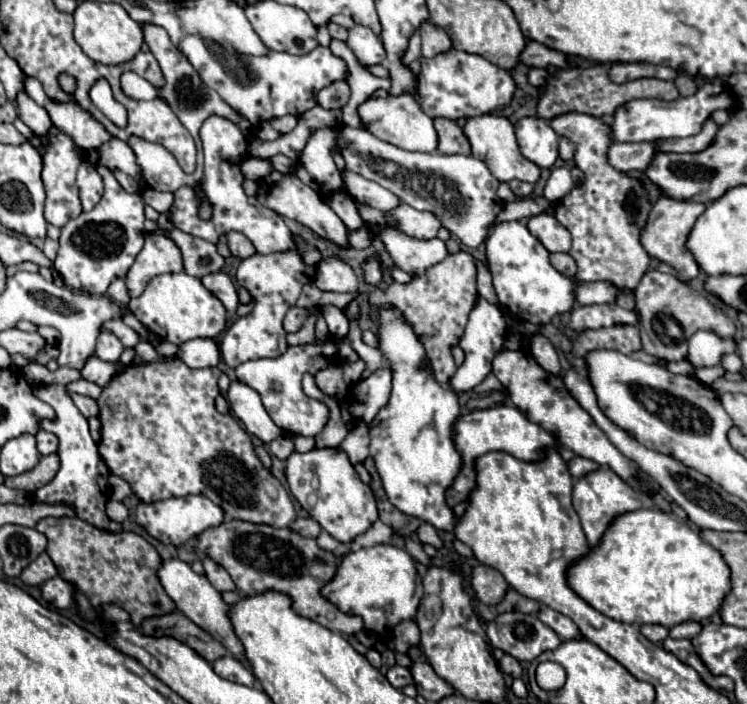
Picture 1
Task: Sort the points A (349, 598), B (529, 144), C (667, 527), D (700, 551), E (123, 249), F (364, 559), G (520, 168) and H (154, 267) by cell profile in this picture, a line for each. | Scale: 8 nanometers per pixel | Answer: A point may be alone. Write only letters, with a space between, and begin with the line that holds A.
A F
B
C D
E
G
H

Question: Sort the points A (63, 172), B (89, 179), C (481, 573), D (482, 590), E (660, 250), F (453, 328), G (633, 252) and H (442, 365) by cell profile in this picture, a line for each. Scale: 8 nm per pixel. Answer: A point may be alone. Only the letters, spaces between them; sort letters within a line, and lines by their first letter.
A
B
C D
E
F H
G

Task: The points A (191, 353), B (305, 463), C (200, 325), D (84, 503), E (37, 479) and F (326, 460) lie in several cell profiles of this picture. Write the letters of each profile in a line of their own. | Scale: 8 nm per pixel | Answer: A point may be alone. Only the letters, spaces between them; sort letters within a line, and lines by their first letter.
A
B F
C
D
E

